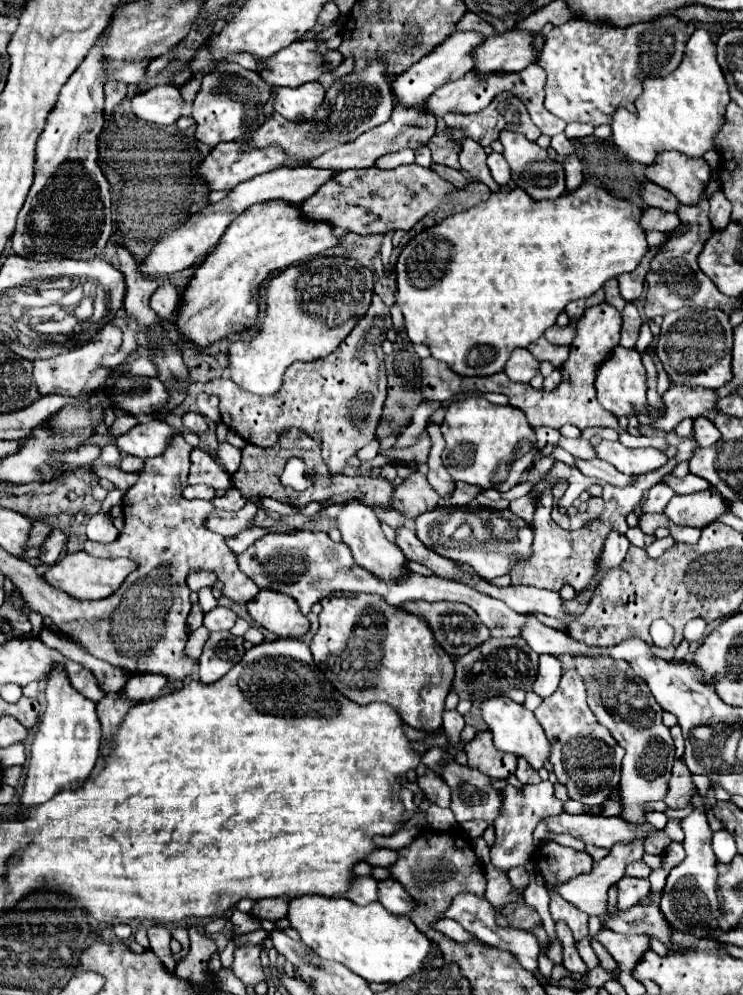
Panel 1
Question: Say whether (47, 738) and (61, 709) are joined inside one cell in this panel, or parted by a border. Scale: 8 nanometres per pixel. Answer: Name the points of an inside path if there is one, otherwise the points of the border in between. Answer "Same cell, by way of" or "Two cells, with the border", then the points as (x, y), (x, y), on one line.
Same cell, by way of (54, 724)

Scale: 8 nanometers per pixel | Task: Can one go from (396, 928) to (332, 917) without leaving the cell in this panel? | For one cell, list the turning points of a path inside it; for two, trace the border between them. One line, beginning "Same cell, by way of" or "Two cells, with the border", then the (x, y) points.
Same cell, by way of (364, 927)

